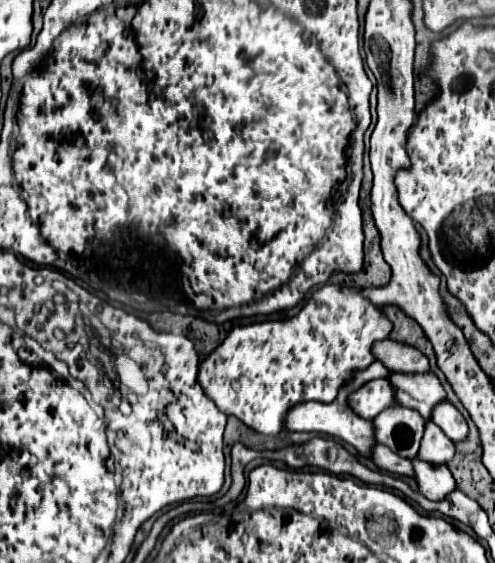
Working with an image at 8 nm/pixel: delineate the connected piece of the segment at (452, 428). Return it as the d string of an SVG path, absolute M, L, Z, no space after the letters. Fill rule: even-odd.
M448 401L440 403L434 413L432 413L434 423L452 439L452 441L462 441L468 435L468 423L462 417L462 413Z

